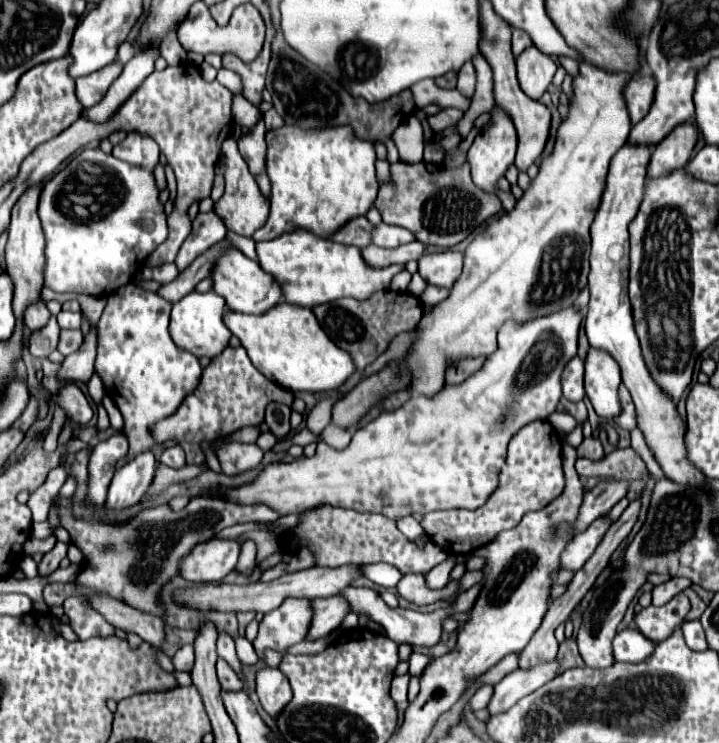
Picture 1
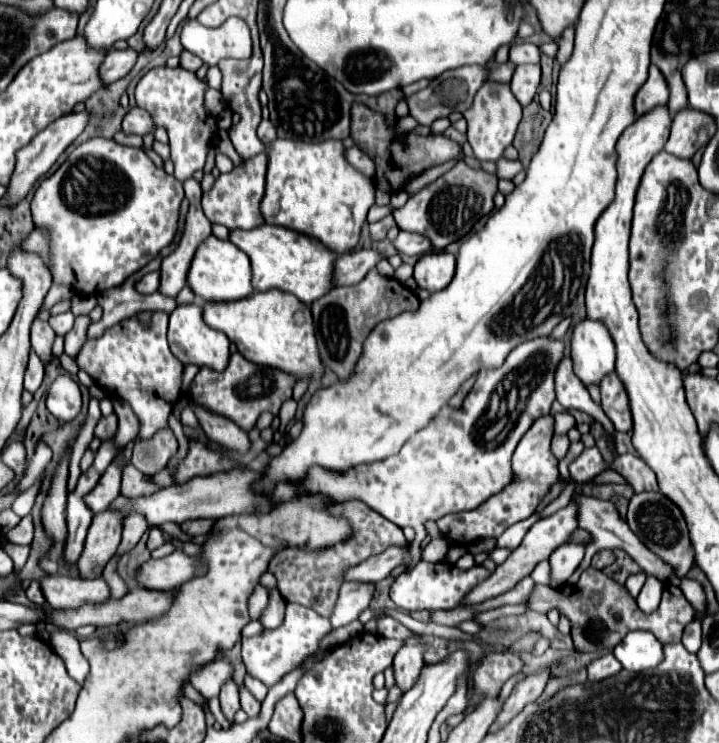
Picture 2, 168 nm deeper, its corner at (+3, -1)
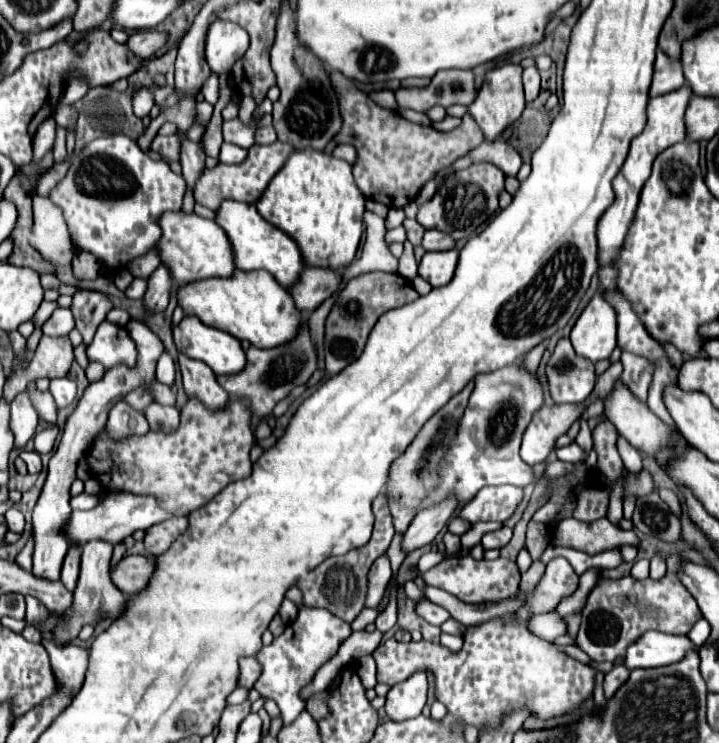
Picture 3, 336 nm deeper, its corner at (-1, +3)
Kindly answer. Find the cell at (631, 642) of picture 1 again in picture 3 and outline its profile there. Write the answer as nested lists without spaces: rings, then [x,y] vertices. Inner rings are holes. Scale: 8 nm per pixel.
[[[647,632],[637,644],[631,644],[627,650],[625,666],[633,668],[657,668],[669,666],[685,658],[687,652],[699,652],[687,636],[673,636],[663,632]]]

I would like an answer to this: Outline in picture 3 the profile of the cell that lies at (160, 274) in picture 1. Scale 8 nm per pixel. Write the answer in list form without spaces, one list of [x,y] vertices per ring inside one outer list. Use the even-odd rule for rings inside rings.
[[[135,278],[135,280],[131,282],[131,286],[125,290],[125,298],[139,300],[139,298],[143,298],[145,288],[147,288],[147,282],[145,282],[145,280],[141,280],[141,278]]]

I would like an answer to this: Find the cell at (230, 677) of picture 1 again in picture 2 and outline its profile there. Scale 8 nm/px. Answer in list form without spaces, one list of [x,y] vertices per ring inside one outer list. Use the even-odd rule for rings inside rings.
[[[233,680],[225,682],[219,694],[221,700],[221,710],[227,716],[229,722],[233,722],[233,714],[239,710],[239,692],[237,692],[237,684]]]

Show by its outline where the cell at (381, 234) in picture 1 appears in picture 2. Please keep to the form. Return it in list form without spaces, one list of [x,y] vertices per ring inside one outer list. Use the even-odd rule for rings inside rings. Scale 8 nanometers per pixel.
[[[399,232],[399,236],[393,240],[393,246],[397,248],[397,252],[407,254],[407,256],[421,256],[427,250],[431,250],[431,244],[425,236],[421,234],[413,234],[413,232]]]

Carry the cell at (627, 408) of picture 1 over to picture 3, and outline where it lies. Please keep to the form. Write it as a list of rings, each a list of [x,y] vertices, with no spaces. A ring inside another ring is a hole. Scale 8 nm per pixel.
[[[623,352],[621,354],[621,362],[623,362],[623,374],[621,374],[621,382],[639,396],[639,400],[647,400],[647,392],[649,392],[649,384],[653,380],[653,372],[655,372],[655,364],[649,362],[645,356],[641,354],[633,354],[633,352]]]

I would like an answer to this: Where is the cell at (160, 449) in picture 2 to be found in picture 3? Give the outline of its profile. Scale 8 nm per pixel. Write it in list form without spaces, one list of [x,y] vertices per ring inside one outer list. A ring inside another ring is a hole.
[[[153,402],[145,408],[145,418],[155,432],[175,432],[179,426],[179,410],[175,406],[161,406]]]

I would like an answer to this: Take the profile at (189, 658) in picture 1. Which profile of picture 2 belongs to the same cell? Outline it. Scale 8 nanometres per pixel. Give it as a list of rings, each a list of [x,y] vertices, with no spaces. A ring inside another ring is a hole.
[[[217,658],[201,668],[197,668],[197,672],[193,672],[189,676],[189,682],[193,684],[195,690],[199,690],[205,698],[213,698],[219,694],[221,684],[225,684],[225,680],[231,678],[231,664],[227,658]]]

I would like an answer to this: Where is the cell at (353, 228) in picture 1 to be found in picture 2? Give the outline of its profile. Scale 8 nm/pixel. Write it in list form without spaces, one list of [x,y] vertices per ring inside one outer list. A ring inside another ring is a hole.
[[[387,216],[387,218],[383,218],[383,220],[375,222],[375,224],[369,224],[369,236],[371,236],[371,240],[385,240],[387,230],[391,226],[395,226],[395,220],[391,216]]]

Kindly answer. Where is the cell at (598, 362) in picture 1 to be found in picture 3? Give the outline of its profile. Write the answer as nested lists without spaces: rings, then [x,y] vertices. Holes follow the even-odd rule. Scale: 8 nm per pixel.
[[[597,292],[577,318],[571,330],[571,342],[579,356],[593,362],[611,356],[617,346],[615,308]]]

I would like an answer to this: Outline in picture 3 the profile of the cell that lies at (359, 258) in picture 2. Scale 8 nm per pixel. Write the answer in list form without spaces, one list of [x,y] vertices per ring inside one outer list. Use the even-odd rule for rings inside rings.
[[[303,268],[299,280],[289,286],[289,294],[301,312],[313,312],[339,286],[339,274],[323,268]]]

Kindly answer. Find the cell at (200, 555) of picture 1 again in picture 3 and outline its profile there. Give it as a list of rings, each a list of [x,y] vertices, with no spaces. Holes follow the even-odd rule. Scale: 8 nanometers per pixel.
[[[133,554],[123,556],[121,562],[117,562],[111,570],[113,584],[121,592],[131,596],[147,586],[149,576],[153,572],[153,564],[155,564],[155,560],[147,558],[147,556],[133,556]]]

